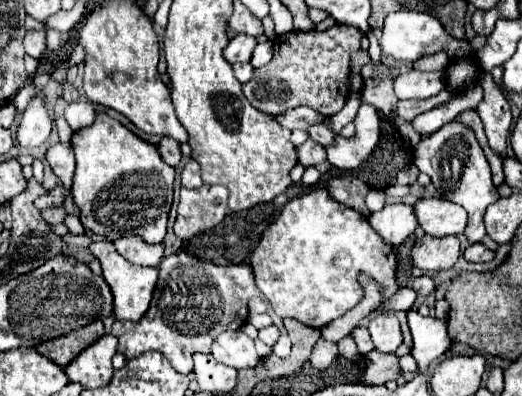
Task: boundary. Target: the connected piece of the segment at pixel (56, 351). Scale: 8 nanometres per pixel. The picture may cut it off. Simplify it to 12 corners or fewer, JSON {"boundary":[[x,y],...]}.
{"boundary":[[102,320],[74,330],[36,352],[66,368],[104,334]]}

